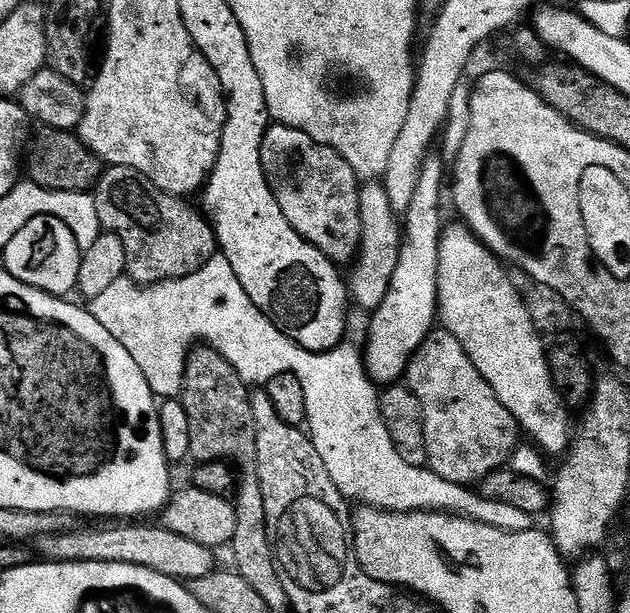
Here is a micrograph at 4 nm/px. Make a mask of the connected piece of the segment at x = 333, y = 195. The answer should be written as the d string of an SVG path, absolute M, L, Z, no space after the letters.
M276 122L270 123L265 131L261 147L263 174L275 194L275 202L279 202L279 210L283 210L283 218L291 222L291 226L307 242L311 242L318 250L338 266L349 266L356 261L357 252L361 248L361 214L359 198L362 181L357 179L355 170L347 166L347 162L331 146L315 142L303 130L288 128Z

